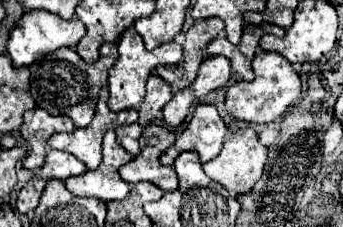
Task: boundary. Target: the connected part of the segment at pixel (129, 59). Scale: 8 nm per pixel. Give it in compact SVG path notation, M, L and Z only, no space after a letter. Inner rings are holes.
M129 27L127 31L121 33L117 45L119 45L119 57L117 57L117 63L109 69L109 95L111 95L109 107L113 111L123 111L123 109L129 109L129 107L137 109L137 105L145 97L145 81L147 81L149 73L157 65L175 65L183 57L183 49L175 41L169 41L165 45L155 47L153 51L147 51L145 45L143 45L143 39L139 37L139 33L133 27Z

